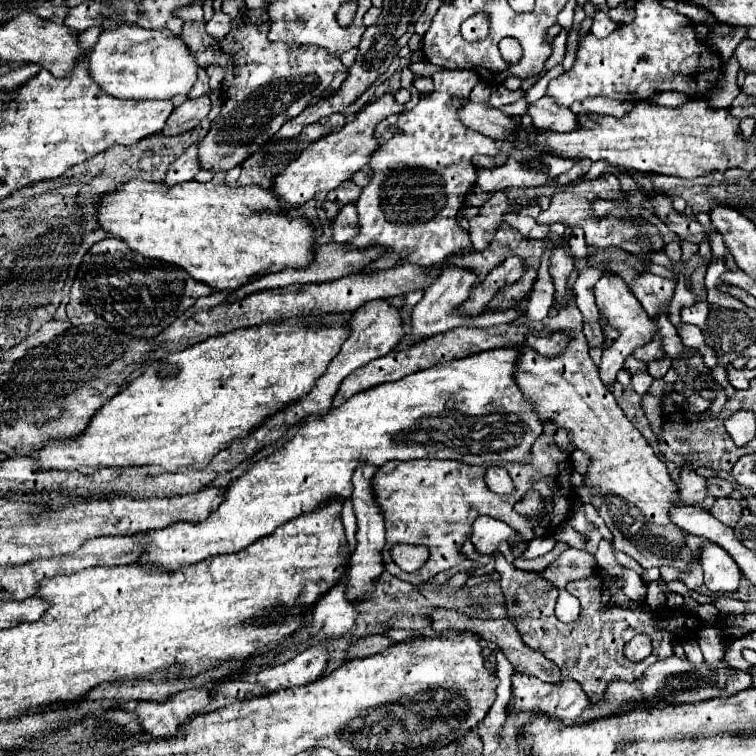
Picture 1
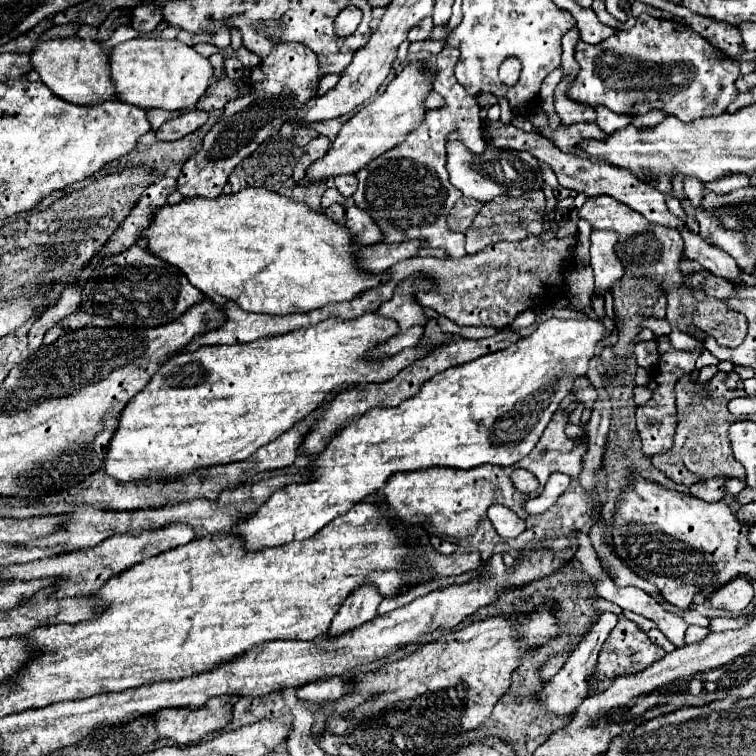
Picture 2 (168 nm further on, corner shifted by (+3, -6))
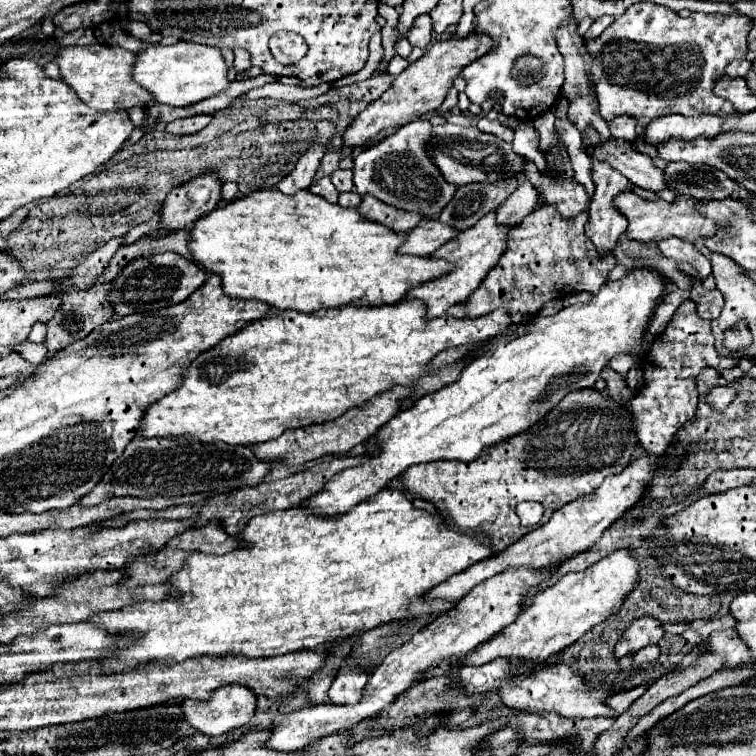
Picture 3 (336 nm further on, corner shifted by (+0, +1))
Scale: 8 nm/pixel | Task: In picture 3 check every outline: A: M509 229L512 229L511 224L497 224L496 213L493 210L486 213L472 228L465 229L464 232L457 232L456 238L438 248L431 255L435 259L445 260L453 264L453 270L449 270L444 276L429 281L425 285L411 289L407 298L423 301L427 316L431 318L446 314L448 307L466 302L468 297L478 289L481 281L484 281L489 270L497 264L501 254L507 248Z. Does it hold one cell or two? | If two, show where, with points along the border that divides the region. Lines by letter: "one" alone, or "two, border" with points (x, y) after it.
A: one

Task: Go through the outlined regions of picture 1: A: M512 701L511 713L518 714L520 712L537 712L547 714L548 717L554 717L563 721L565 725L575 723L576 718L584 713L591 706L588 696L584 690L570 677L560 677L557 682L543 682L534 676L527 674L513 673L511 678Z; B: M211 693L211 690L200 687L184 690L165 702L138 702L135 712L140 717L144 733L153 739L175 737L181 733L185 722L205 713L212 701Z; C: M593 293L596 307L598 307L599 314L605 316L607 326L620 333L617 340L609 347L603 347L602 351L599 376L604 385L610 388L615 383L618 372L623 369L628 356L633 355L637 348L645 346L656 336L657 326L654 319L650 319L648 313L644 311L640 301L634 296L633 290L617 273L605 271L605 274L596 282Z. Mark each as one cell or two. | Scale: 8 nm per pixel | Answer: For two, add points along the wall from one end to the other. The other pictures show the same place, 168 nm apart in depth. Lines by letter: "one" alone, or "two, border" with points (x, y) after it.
A: one
B: one
C: one

